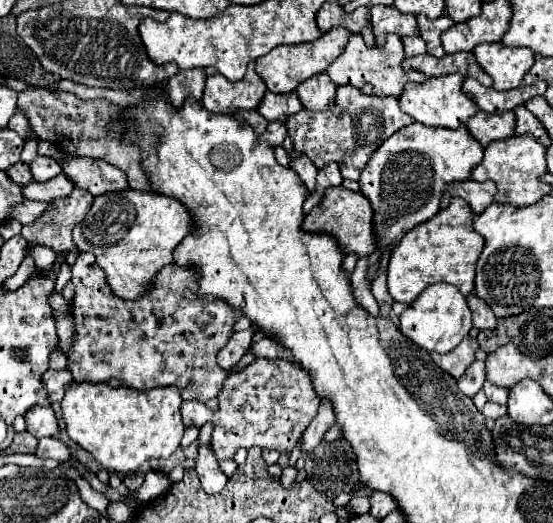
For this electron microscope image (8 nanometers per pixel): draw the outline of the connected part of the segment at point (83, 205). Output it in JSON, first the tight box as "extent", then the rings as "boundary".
{"extent":[22,189,94,251],"boundary":[[[74,189],[68,197],[56,199],[50,207],[32,223],[22,227],[22,237],[28,243],[40,243],[58,251],[74,251],[78,248],[72,241],[72,229],[80,223],[92,207],[94,197],[88,191]]]}

